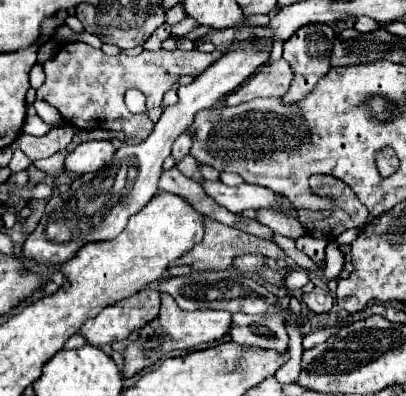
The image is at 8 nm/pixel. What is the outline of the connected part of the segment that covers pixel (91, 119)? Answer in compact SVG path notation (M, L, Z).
M72 42L66 44L54 58L50 58L44 64L46 82L38 88L38 98L44 102L50 102L62 118L80 130L94 130L104 128L112 132L126 134L132 138L132 144L144 142L148 134L152 132L152 120L148 118L148 112L132 114L124 104L124 94L128 88L138 88L146 94L146 108L162 106L162 96L166 90L170 90L180 76L200 76L210 64L214 64L224 52L214 50L212 54L200 52L200 50L156 50L148 52L142 50L136 56L118 54L118 56L106 56L102 50L96 50L84 42Z

